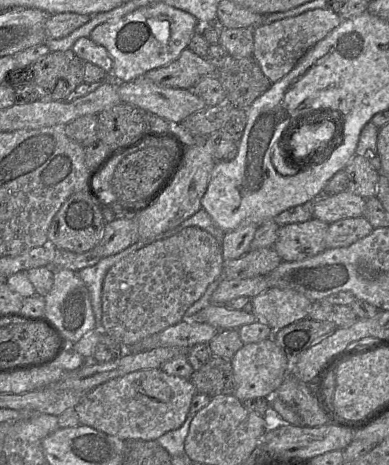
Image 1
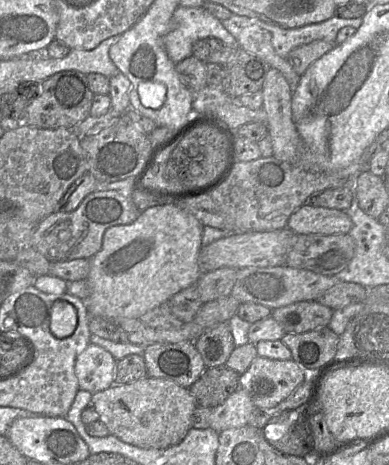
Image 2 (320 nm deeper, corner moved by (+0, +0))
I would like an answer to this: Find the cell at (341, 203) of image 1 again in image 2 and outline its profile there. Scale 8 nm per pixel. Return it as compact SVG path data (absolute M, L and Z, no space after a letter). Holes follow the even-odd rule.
M309 202L289 218L287 227L297 235L348 234L353 222L346 211L313 206Z

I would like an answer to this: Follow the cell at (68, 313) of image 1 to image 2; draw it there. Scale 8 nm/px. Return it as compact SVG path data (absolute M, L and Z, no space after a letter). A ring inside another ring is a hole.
M91 342L75 363L79 389L94 394L111 387L115 384L116 362L110 352Z

